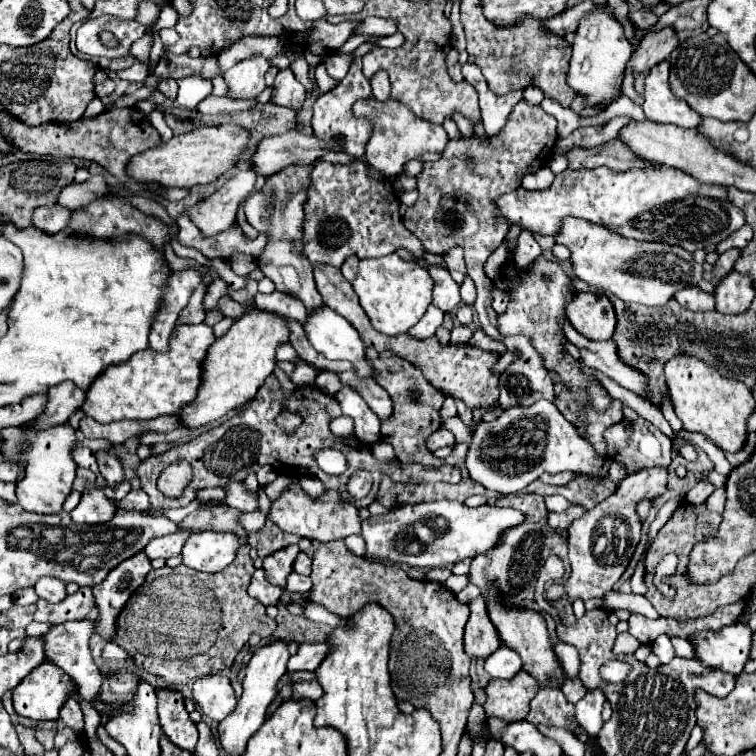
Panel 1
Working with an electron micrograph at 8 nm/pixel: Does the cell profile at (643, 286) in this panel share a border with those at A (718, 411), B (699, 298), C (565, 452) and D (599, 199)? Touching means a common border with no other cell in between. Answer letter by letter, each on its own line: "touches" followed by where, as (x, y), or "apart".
A: apart
B: touches (682, 288)
C: apart
D: touches (620, 235)

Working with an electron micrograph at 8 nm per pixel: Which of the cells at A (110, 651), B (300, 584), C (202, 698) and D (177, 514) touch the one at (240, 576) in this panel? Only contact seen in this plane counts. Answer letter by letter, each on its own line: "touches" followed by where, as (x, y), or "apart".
A: touches (122, 649)
B: apart
C: touches (208, 674)
D: apart

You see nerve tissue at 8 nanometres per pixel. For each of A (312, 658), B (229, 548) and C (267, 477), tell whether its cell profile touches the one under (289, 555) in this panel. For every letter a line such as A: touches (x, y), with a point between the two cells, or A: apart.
A: apart
B: apart
C: apart

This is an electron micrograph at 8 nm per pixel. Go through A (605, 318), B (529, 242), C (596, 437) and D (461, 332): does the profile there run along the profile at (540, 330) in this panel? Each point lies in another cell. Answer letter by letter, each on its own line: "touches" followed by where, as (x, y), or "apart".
A: touches (567, 303)
B: touches (528, 266)
C: touches (598, 410)
D: apart

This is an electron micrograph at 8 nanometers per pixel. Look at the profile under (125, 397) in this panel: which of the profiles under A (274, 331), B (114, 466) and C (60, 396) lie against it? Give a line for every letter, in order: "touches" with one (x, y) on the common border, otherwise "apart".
A: touches (199, 378)
B: apart
C: touches (80, 406)

